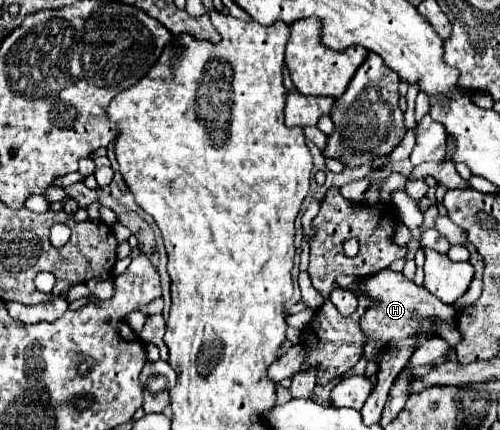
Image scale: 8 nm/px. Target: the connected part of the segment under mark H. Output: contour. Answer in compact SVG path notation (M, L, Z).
M381 270L379 274L359 282L361 288L367 288L367 294L375 300L375 306L369 308L363 318L359 320L361 330L367 334L367 338L379 338L385 344L391 344L395 340L411 338L417 334L417 324L423 318L435 316L449 324L455 324L455 310L449 304L443 304L439 298L435 298L431 292L425 292L425 288L419 288L415 282L409 282L403 274Z

